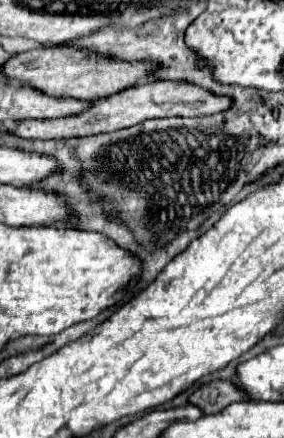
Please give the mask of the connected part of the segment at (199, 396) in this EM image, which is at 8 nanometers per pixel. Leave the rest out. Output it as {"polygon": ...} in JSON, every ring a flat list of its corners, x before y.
{"polygon":[[212,380,212,382,200,386,188,398,188,402,198,406,204,414,212,414,212,412,224,410,232,402,240,402,240,400,246,400,246,398,248,396,244,396,240,392,240,388,236,388,232,382,228,382,228,380]]}

